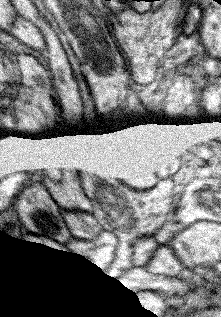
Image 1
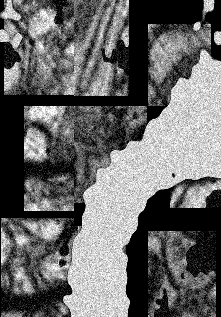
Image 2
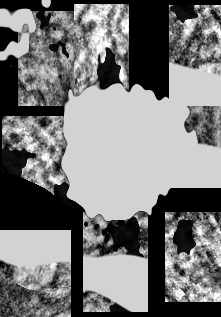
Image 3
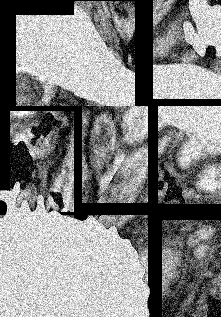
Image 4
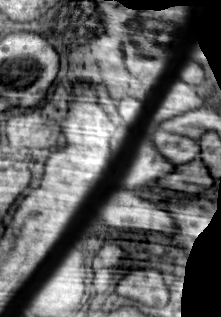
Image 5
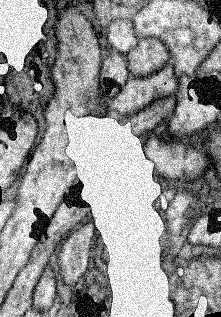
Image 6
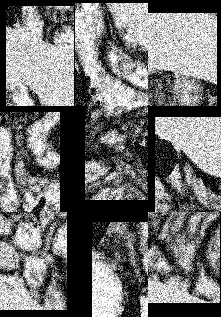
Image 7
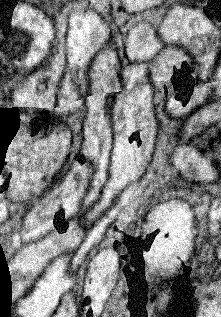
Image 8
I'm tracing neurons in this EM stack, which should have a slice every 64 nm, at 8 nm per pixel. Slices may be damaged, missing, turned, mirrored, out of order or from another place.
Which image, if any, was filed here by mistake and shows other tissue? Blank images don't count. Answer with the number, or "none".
3

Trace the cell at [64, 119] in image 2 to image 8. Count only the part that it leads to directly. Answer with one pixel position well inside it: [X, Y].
[184, 25]

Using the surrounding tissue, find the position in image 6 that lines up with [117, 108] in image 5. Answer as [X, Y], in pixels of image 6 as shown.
[103, 42]

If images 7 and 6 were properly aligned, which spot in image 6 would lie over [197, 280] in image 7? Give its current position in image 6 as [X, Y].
[177, 70]

